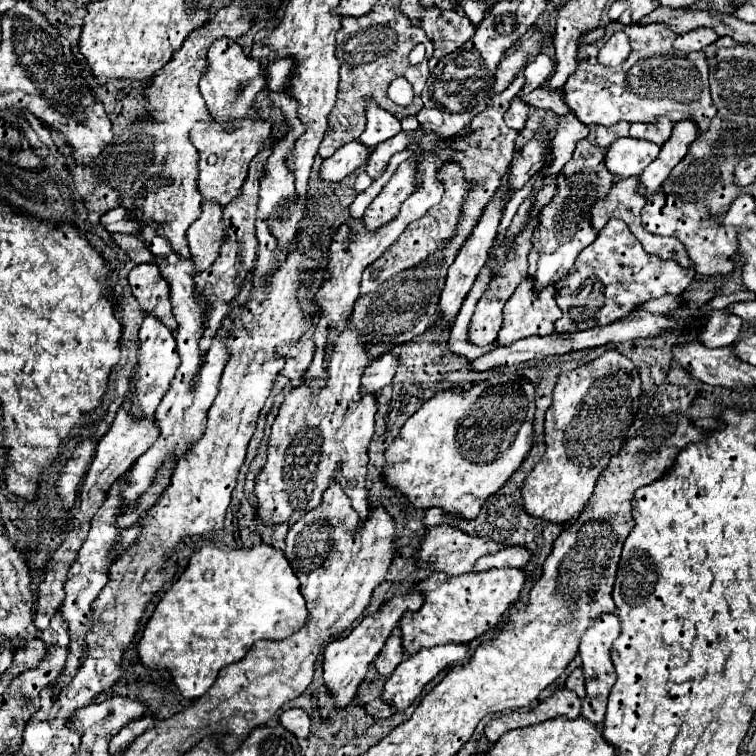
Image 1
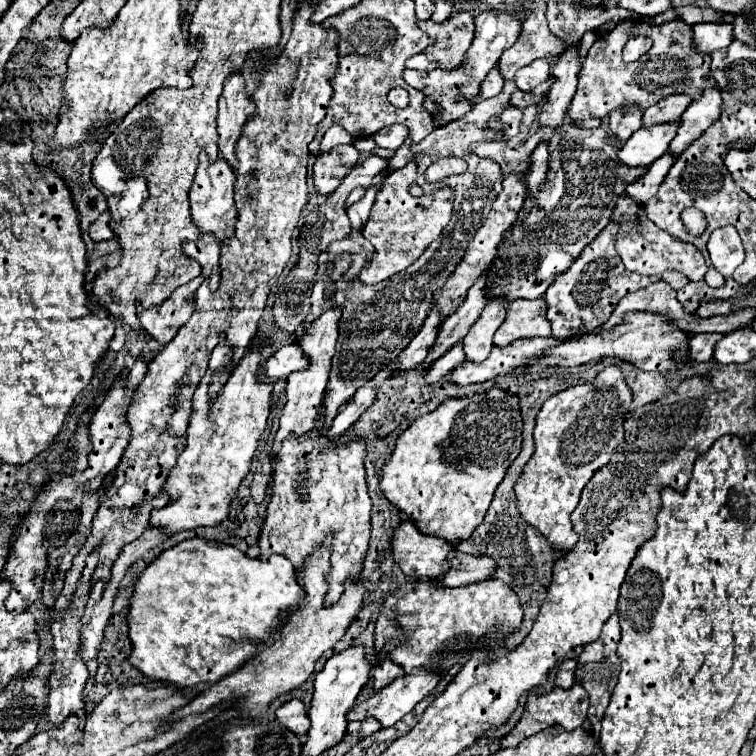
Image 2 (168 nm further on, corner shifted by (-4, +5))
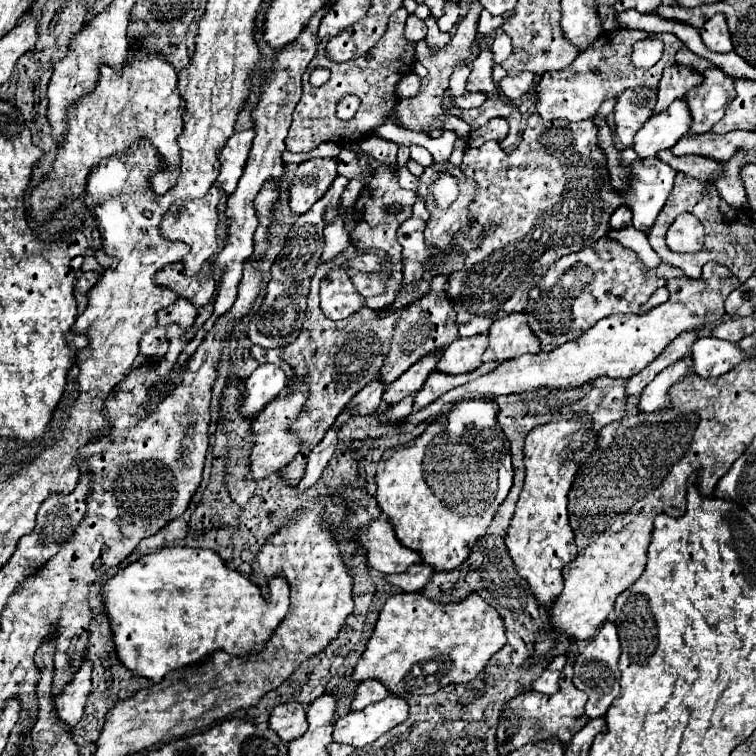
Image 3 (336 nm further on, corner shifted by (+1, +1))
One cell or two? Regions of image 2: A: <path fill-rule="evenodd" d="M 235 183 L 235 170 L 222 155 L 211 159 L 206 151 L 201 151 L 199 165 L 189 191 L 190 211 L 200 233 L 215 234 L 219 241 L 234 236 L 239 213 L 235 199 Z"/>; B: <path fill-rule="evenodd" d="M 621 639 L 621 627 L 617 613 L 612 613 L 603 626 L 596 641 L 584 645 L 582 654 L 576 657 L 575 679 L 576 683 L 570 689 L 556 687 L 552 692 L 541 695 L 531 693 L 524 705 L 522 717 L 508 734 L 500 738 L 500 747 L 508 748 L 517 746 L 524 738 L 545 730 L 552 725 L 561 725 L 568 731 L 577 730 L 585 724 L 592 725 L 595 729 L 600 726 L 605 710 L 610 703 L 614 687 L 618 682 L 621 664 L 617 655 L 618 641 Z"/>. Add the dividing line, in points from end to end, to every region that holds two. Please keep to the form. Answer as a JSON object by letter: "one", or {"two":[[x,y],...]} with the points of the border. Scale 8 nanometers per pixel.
{"A":"one","B":{"two":[[576,683],[579,683],[585,689],[588,697],[586,723]]}}

